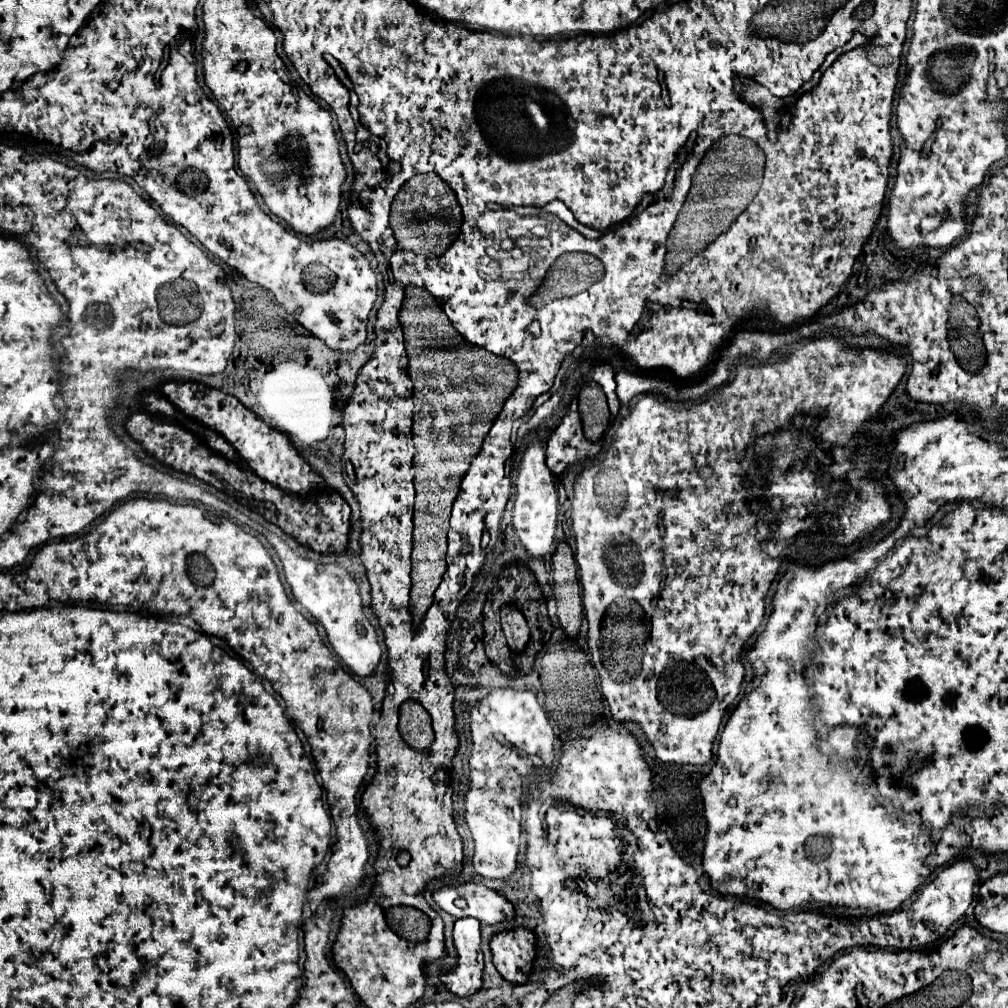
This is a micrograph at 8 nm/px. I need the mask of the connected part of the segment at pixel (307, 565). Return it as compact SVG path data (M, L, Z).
M276 536L270 538L270 544L274 546L276 554L282 560L286 582L290 584L294 598L326 628L330 647L346 665L346 672L349 671L360 678L374 674L382 656L380 640L378 640L376 628L370 624L364 612L358 586L352 580L352 576L346 572L346 568L336 564L318 564L314 560L300 558Z

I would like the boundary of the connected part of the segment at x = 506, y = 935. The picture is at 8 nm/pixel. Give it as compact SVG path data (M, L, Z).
M516 928L498 932L492 938L490 948L494 956L494 966L506 982L520 986L530 980L534 958L538 952L536 934L532 934L532 930Z

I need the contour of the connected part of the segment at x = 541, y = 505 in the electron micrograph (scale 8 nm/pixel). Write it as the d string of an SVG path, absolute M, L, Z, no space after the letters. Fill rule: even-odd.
M532 442L526 448L522 462L520 462L520 472L516 480L514 518L512 518L512 528L530 558L544 558L552 554L556 520L558 520L558 494L554 486L554 476L546 466L546 454L540 442Z

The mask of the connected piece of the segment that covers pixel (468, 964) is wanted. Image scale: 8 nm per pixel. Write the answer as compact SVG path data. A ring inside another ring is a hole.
M460 918L454 924L454 944L458 950L458 966L442 982L458 998L470 998L482 990L484 954L480 948L480 922L476 918Z

